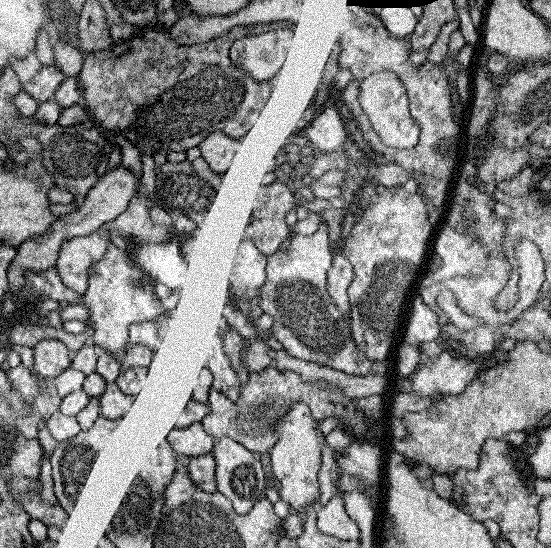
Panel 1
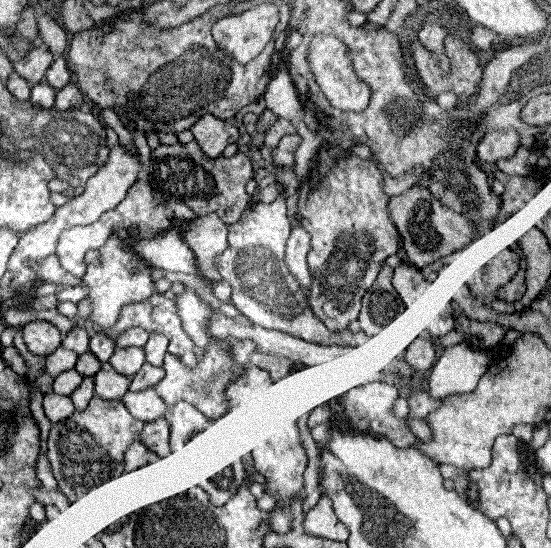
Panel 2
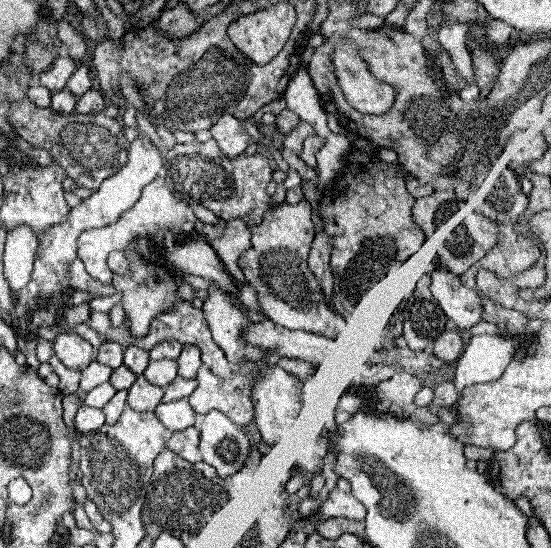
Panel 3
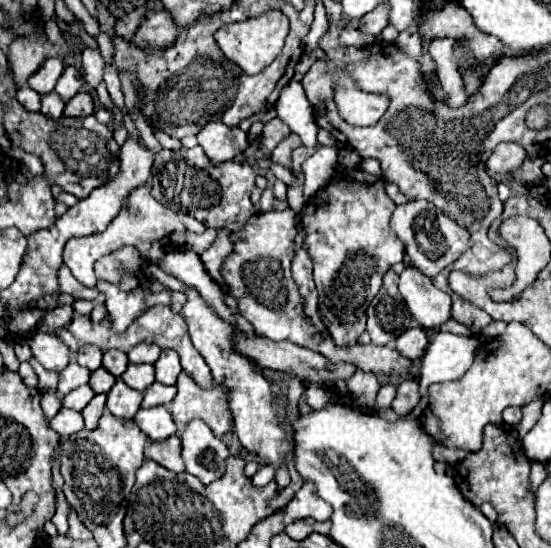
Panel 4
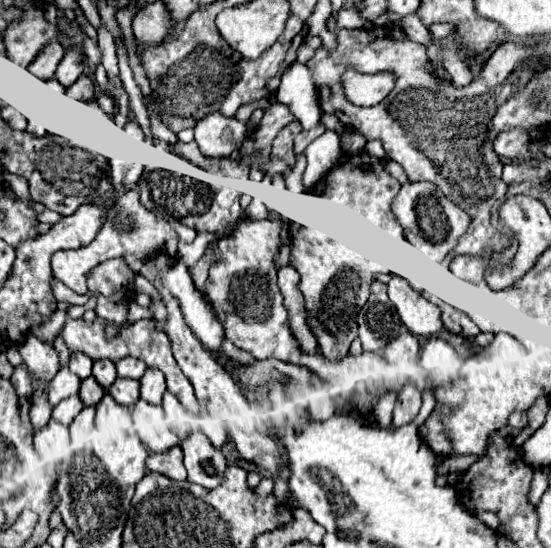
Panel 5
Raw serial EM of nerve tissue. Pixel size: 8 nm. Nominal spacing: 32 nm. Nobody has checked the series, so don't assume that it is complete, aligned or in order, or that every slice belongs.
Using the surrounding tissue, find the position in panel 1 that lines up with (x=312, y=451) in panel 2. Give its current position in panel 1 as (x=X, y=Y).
(x=326, y=453)

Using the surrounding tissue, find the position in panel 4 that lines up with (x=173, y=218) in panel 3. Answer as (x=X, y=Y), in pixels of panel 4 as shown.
(x=160, y=226)

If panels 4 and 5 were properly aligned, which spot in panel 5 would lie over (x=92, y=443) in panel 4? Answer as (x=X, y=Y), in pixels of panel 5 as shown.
(x=91, y=454)

